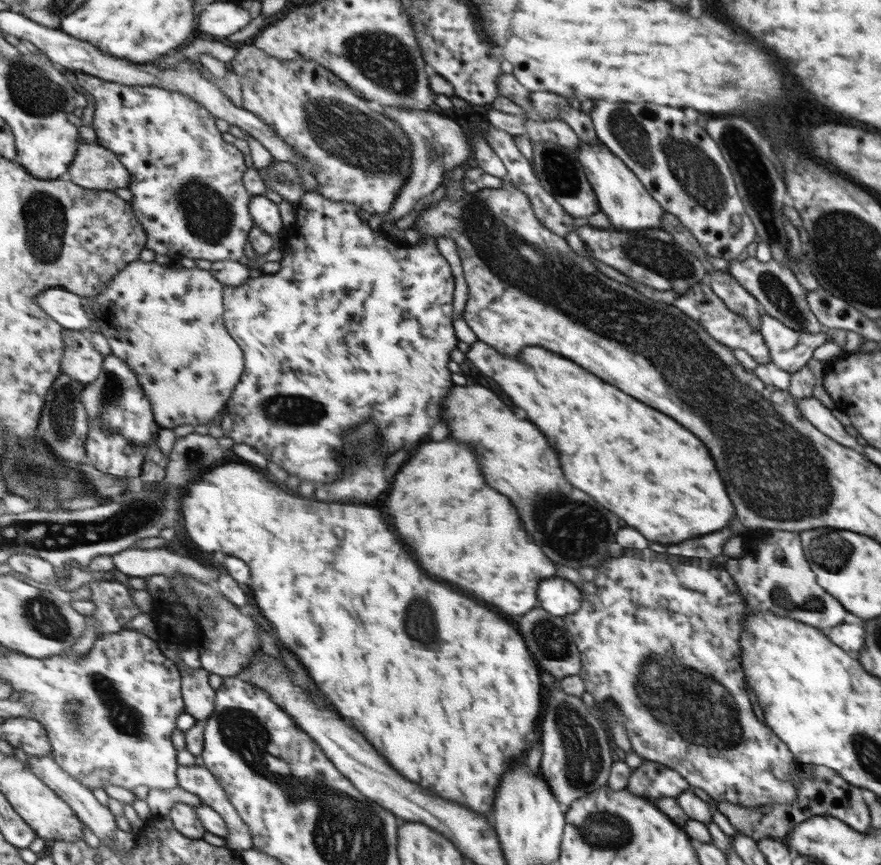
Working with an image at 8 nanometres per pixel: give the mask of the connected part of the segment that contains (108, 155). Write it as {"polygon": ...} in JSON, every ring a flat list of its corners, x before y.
{"polygon":[[81,143,80,152,67,177,87,189,130,188,132,172,121,158,100,143]]}

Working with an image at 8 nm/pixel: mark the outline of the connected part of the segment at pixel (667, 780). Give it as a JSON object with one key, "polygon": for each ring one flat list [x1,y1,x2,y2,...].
{"polygon":[[644,762,638,766,628,782,628,790,638,790,638,794,648,798,678,796,686,788,688,781,683,776,656,762]]}

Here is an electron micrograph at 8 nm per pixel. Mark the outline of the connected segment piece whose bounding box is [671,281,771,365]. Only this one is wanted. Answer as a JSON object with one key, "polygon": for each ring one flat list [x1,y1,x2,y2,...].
{"polygon":[[706,281,694,285,688,292,674,299,671,304,678,307,678,310,682,310,682,313,688,314,690,318,696,318,696,322,700,323,712,338,723,346,732,350,745,350,758,365,771,363,769,348,766,347,764,336,760,335,758,331,754,331,746,318,738,316,736,312,730,310]]}

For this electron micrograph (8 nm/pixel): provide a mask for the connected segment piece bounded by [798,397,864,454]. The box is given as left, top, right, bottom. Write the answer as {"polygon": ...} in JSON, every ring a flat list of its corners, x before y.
{"polygon":[[814,397,800,399,798,409,822,433,826,433,830,438,841,443,842,446,854,448,860,454,864,454,864,446,858,444,858,440,846,432,846,428,834,417,832,410,823,406,820,400,816,400]]}

